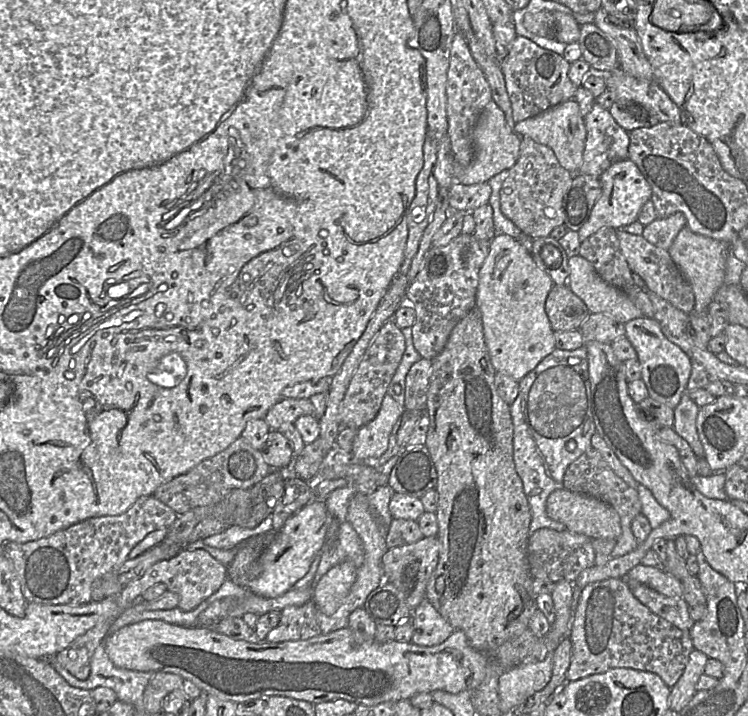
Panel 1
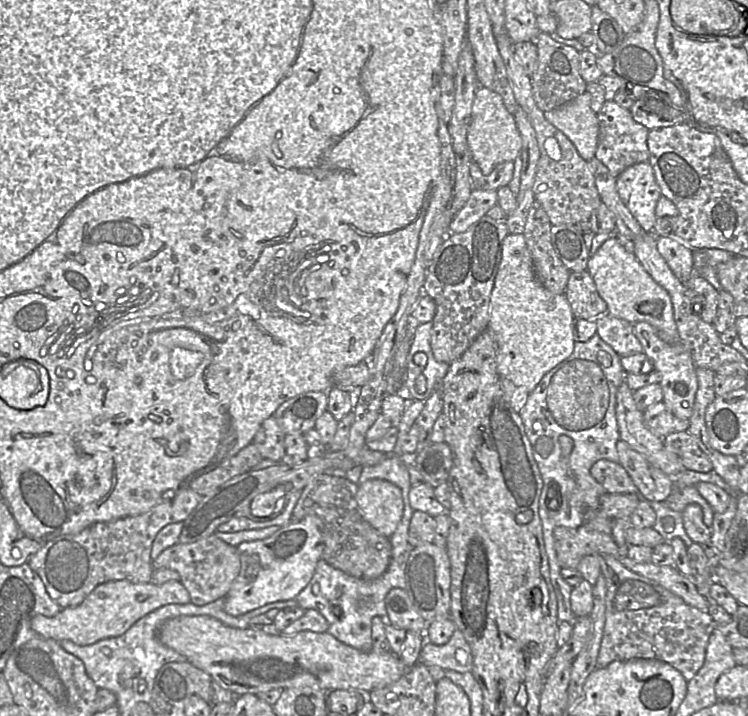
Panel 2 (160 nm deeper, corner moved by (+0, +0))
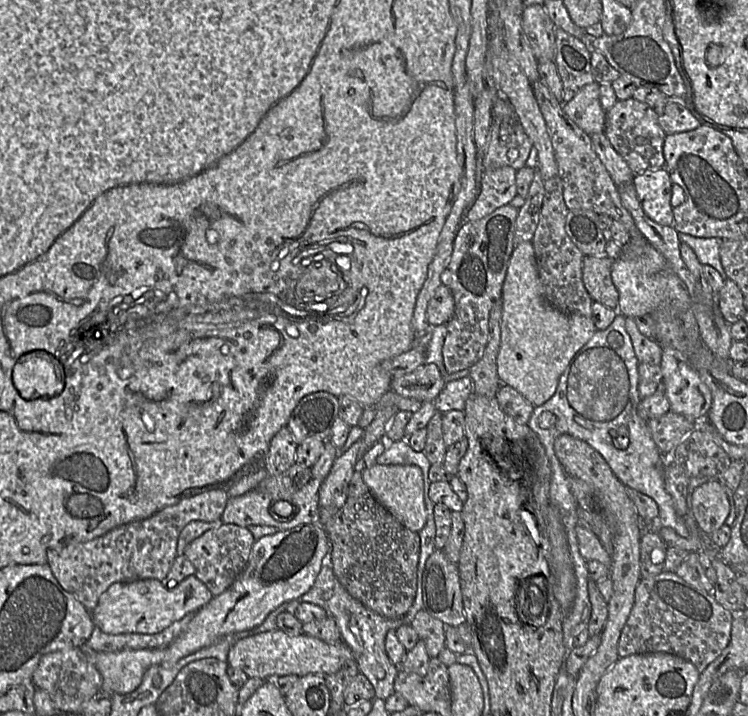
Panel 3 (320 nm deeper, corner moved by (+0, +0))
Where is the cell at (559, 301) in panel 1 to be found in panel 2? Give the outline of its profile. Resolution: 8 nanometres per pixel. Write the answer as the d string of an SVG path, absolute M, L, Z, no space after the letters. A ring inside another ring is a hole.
M587 270L571 273L565 296L575 319L597 319L608 313L607 304Z

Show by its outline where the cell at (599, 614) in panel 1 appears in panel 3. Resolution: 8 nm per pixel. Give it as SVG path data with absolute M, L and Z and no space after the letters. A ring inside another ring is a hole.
M662 572L639 581L635 590L633 608L619 637L618 655L624 658L641 653L670 653L690 661L699 673L702 673L728 645L732 621L732 612L722 607L708 592L687 583L675 572Z

